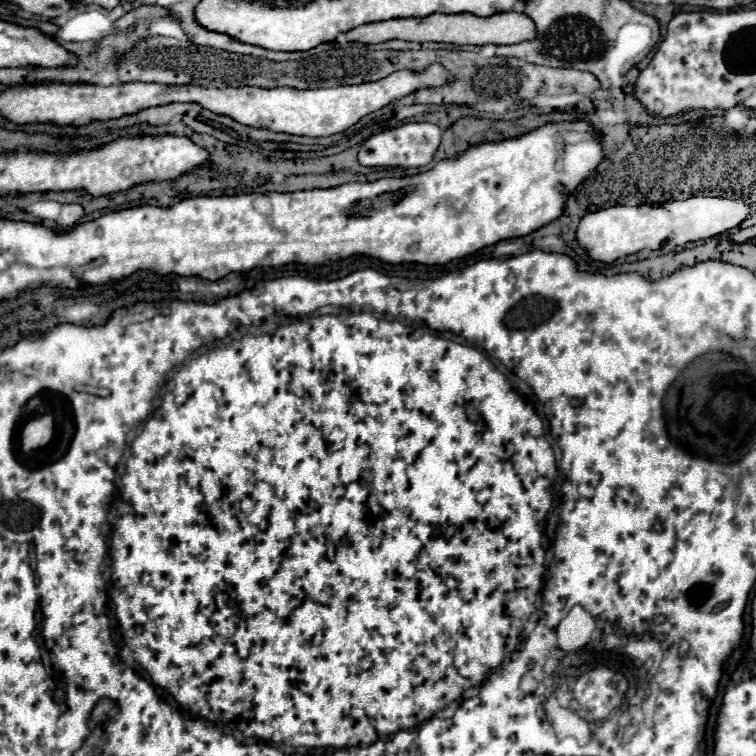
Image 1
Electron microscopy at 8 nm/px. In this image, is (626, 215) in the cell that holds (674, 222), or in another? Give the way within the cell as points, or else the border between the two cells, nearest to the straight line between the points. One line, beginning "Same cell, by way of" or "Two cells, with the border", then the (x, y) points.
Same cell, by way of (650, 217)

